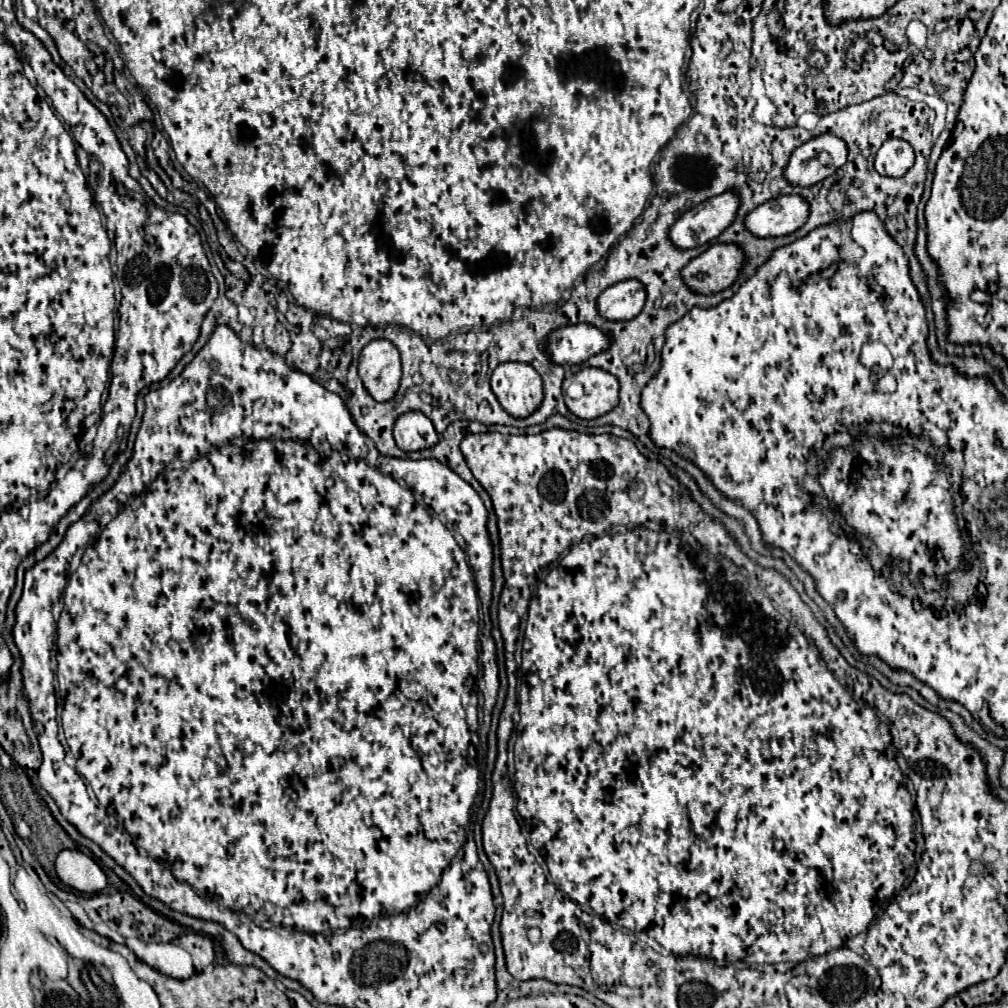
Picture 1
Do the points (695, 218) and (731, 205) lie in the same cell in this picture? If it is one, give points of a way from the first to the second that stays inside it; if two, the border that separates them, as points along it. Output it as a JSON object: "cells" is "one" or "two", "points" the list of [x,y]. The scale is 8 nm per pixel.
{"cells":"one","points":[[714,215]]}

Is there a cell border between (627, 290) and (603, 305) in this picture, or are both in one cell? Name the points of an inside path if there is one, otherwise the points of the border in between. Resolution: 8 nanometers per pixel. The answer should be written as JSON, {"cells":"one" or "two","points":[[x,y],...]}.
{"cells":"one","points":[[615,295]]}

